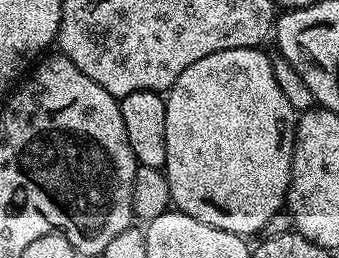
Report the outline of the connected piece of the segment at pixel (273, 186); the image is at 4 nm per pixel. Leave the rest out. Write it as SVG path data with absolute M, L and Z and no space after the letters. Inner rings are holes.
M263 47L235 48L234 50L218 50L218 54L206 54L206 58L198 58L194 66L186 66L182 70L182 78L174 82L166 93L166 162L163 166L164 177L170 182L170 194L175 211L184 212L190 218L198 218L198 222L206 222L206 226L214 226L218 230L233 232L236 236L252 238L255 232L263 233L268 223L285 207L288 188L292 185L292 156L296 153L296 122L298 113L292 108L290 98L282 92L278 78L274 78L273 57L264 53Z

